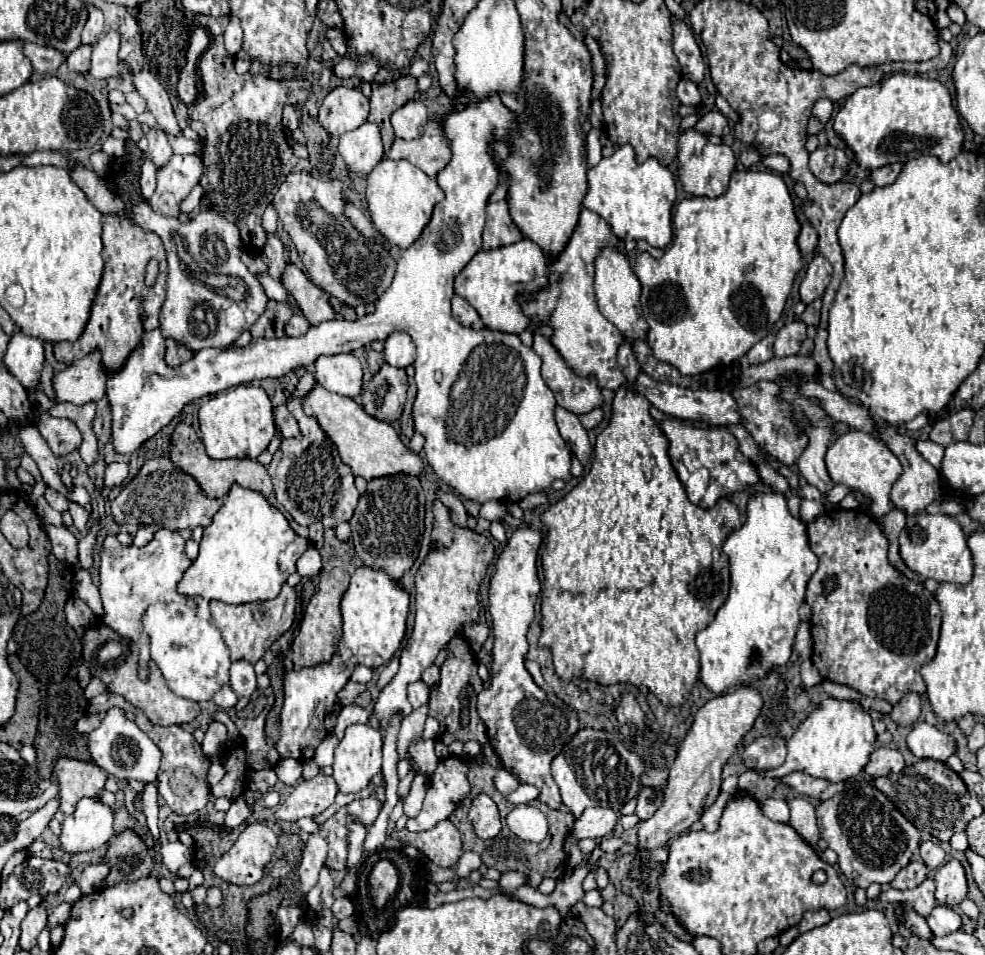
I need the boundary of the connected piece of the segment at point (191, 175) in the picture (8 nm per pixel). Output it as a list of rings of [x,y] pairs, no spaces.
[[[172,155],[166,167],[158,169],[158,187],[148,205],[160,215],[178,215],[180,201],[200,181],[204,171],[198,155]]]

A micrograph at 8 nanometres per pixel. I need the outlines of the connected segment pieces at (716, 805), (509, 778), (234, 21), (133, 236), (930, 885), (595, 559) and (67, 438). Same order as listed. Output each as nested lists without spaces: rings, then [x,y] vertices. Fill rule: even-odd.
[[[720,793],[720,797],[704,811],[704,815],[702,815],[702,823],[704,823],[704,829],[706,831],[716,831],[718,829],[718,819],[720,819],[720,815],[722,815],[722,811],[724,811],[724,807],[726,807],[726,803],[730,801],[730,795],[728,793]]]
[[[498,769],[496,777],[494,777],[494,787],[502,793],[502,795],[508,795],[510,791],[514,791],[518,787],[518,781],[514,779],[512,773],[508,773],[506,769]]]
[[[230,17],[230,25],[224,31],[224,43],[226,43],[228,53],[236,55],[240,51],[240,47],[242,47],[242,25],[240,25],[238,17]]]
[[[102,215],[102,225],[104,225],[102,257],[106,265],[96,299],[92,303],[92,317],[88,319],[88,325],[78,341],[56,343],[54,353],[56,359],[70,365],[72,361],[82,359],[90,351],[98,349],[102,353],[104,367],[108,371],[114,371],[124,363],[124,359],[140,341],[140,335],[144,331],[144,325],[140,323],[140,313],[146,311],[148,319],[152,319],[152,325],[158,327],[158,313],[166,299],[166,253],[158,235],[136,227],[128,219],[122,219],[118,215]],[[154,257],[160,263],[160,273],[154,287],[146,287],[144,283],[146,265]],[[142,287],[144,287],[144,303],[142,303]]]
[[[928,877],[918,887],[906,889],[906,891],[888,889],[888,891],[884,891],[880,895],[880,901],[888,901],[888,903],[908,903],[918,915],[928,917],[930,911],[936,905],[936,899],[934,899],[934,881],[932,881],[932,877]]]
[[[618,389],[614,395],[612,405],[612,419],[610,425],[598,435],[596,447],[594,447],[594,461],[590,467],[590,473],[556,505],[552,505],[544,515],[542,521],[548,527],[546,537],[546,549],[542,553],[542,569],[544,569],[544,589],[542,589],[542,635],[538,639],[538,647],[548,647],[552,651],[554,671],[560,679],[572,681],[574,677],[580,677],[584,681],[594,681],[600,685],[644,685],[650,693],[658,697],[662,705],[670,707],[682,707],[690,699],[692,687],[698,681],[700,673],[700,661],[698,661],[698,649],[694,645],[694,637],[700,629],[704,629],[716,615],[718,607],[724,603],[730,587],[730,571],[728,571],[728,557],[722,553],[720,545],[728,539],[728,535],[738,529],[740,515],[732,501],[720,499],[714,509],[700,509],[692,505],[686,497],[686,489],[680,483],[670,457],[668,457],[668,439],[662,435],[660,425],[650,417],[648,413],[650,403],[642,395],[634,395],[630,389]]]
[[[40,413],[40,435],[50,445],[56,457],[64,457],[76,451],[82,443],[80,431],[70,419],[54,419],[48,413]]]

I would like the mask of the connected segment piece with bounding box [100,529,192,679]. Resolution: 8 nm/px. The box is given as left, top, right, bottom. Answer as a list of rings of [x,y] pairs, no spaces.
[[[158,529],[154,539],[140,549],[122,547],[116,537],[104,539],[102,563],[100,563],[100,595],[104,603],[104,623],[118,631],[122,637],[130,637],[140,649],[140,679],[148,679],[150,663],[150,639],[142,627],[142,611],[158,601],[170,601],[170,587],[182,579],[182,573],[190,567],[190,559],[184,553],[186,541],[180,533],[170,529]]]

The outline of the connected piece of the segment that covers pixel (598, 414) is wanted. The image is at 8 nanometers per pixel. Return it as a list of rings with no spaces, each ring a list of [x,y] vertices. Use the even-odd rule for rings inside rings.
[[[594,409],[594,411],[590,411],[590,413],[584,413],[584,415],[580,415],[580,423],[584,425],[584,429],[586,431],[592,431],[600,421],[602,421],[602,409]]]

